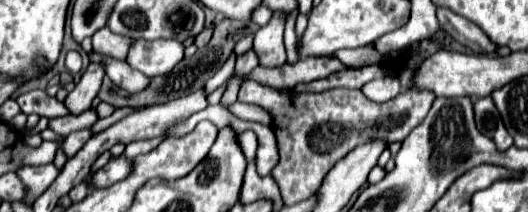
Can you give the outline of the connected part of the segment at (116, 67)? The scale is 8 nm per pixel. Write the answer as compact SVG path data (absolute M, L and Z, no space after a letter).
M90 54L90 60L104 60L104 66L106 66L106 76L114 82L114 86L130 92L130 94L136 94L136 92L142 92L148 88L150 84L150 78L144 76L142 72L134 72L126 62L122 60L116 60L116 58L106 58L106 56L96 56L96 54Z

